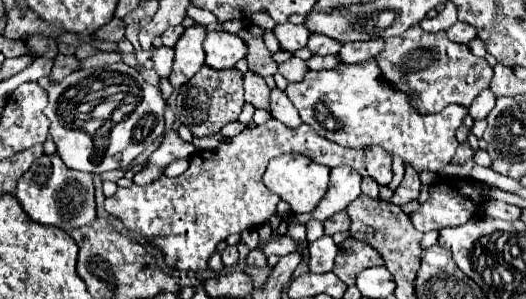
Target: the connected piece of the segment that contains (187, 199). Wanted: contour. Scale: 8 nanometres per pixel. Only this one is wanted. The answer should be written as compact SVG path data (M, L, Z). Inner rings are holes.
M269 119L265 125L247 127L241 135L221 143L215 151L211 151L211 155L197 151L191 157L189 169L175 179L161 175L143 187L131 185L129 189L117 189L113 197L105 199L105 211L119 217L127 229L137 231L155 243L155 247L159 247L165 255L165 263L169 267L181 271L203 271L207 269L207 261L219 241L225 241L233 233L253 229L269 221L275 213L279 195L261 183L263 171L269 159L291 151L301 153L329 169L349 165L361 177L371 177L379 185L389 185L393 179L393 157L383 151L383 147L339 147L321 135L315 135L315 131L307 125L289 129L277 119Z

